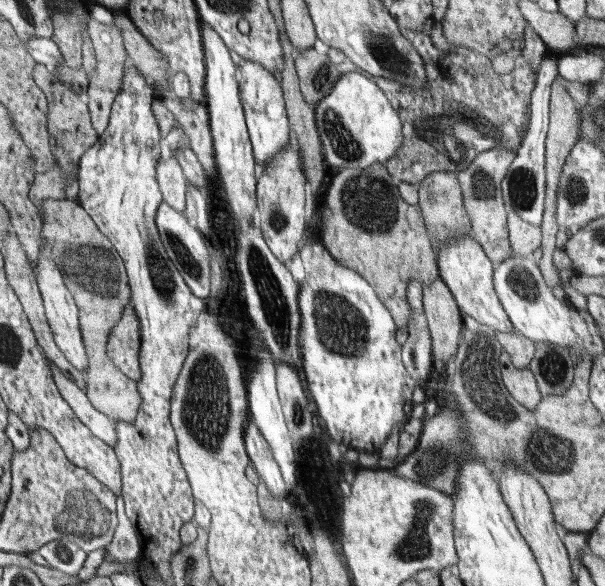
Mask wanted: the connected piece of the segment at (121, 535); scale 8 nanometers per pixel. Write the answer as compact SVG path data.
M121 493L116 495L116 516L118 517L118 527L114 531L110 545L104 548L109 553L109 560L124 563L126 560L137 559L141 547L136 531L134 531L130 519L126 515L125 503Z

